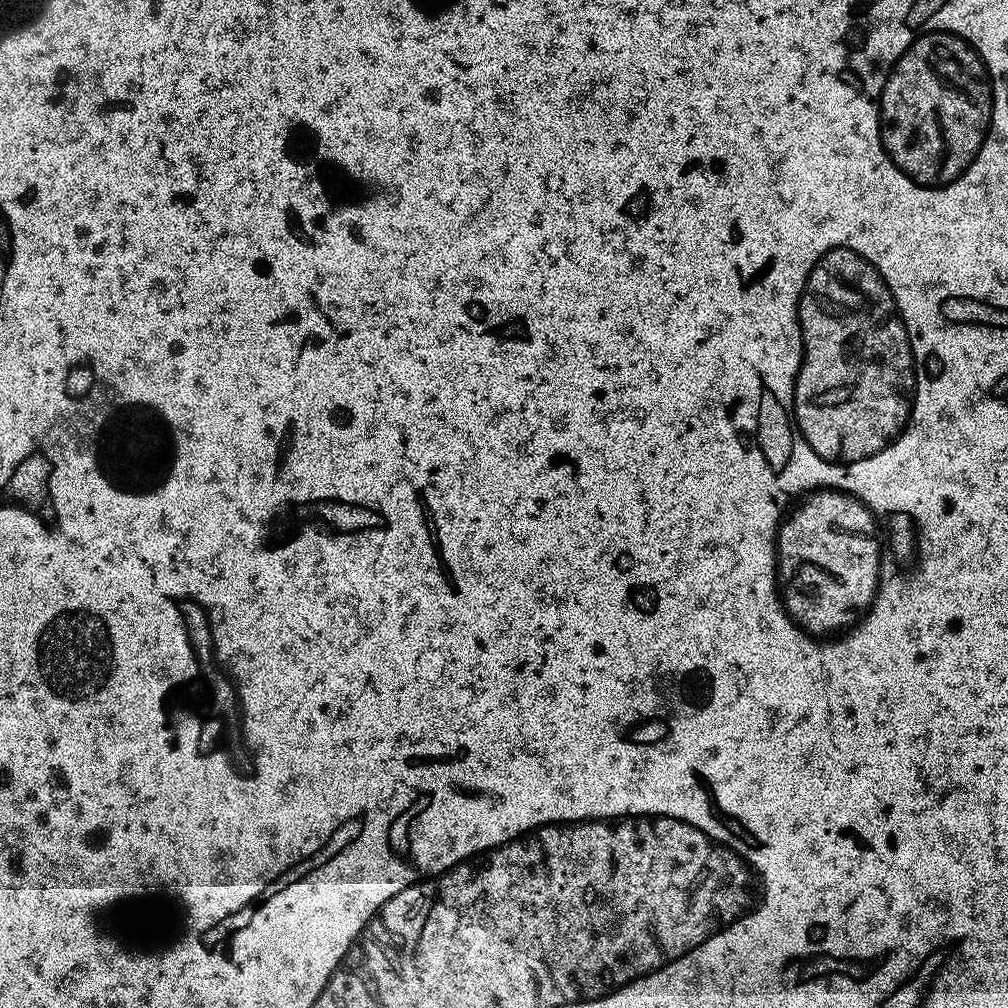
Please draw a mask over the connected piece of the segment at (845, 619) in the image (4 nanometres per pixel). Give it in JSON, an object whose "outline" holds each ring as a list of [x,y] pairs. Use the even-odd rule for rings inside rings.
{"outline":[[[817,490],[805,500],[805,504],[797,503],[785,515],[776,533],[778,560],[781,565],[791,560],[796,564],[813,564],[824,571],[825,580],[814,581],[812,588],[800,584],[793,590],[792,604],[804,608],[804,617],[799,617],[798,623],[805,632],[836,634],[851,629],[876,597],[882,559],[878,521],[861,500],[847,492]]]}

